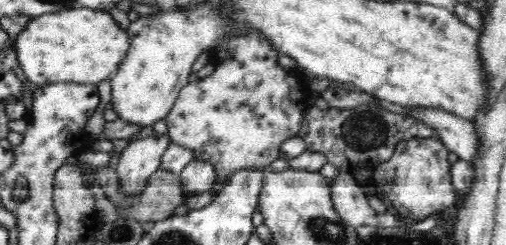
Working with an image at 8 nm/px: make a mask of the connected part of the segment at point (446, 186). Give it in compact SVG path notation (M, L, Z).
M416 137L402 141L396 145L391 159L379 163L373 169L370 189L382 191L400 219L422 221L456 203L456 188L450 179L453 159L450 151L438 138Z

